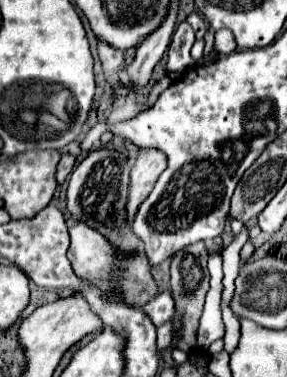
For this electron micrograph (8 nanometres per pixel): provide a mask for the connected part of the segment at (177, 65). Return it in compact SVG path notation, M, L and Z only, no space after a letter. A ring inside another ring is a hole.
M181 22L171 38L171 44L169 44L169 50L167 50L167 72L185 72L187 68L191 68L195 62L193 58L189 56L191 52L191 46L195 42L195 34L191 30L191 26L187 22Z

